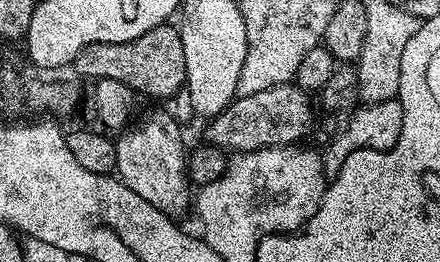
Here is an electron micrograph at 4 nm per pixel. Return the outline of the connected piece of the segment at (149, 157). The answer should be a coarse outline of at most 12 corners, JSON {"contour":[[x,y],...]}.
{"contour":[[176,120],[119,133],[115,175],[168,216],[190,208]]}

